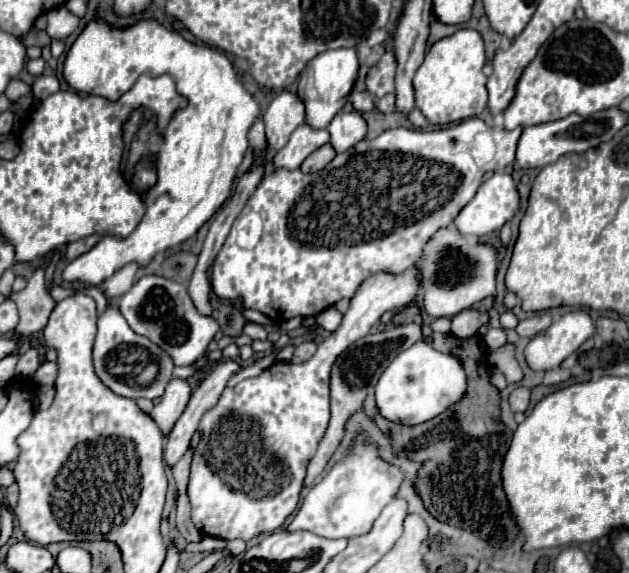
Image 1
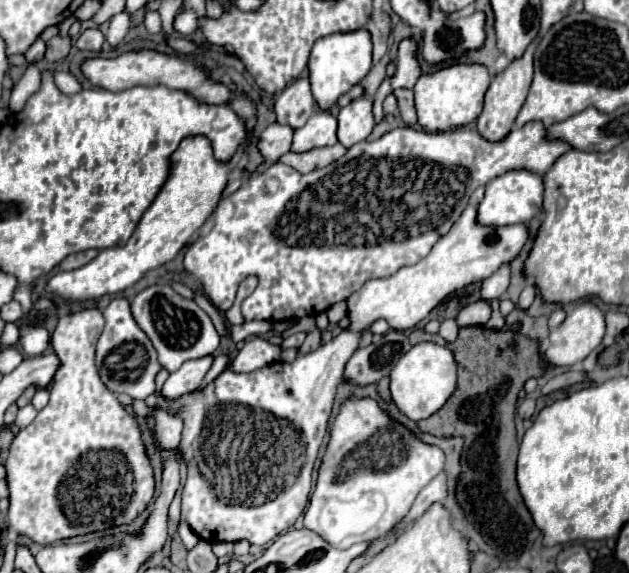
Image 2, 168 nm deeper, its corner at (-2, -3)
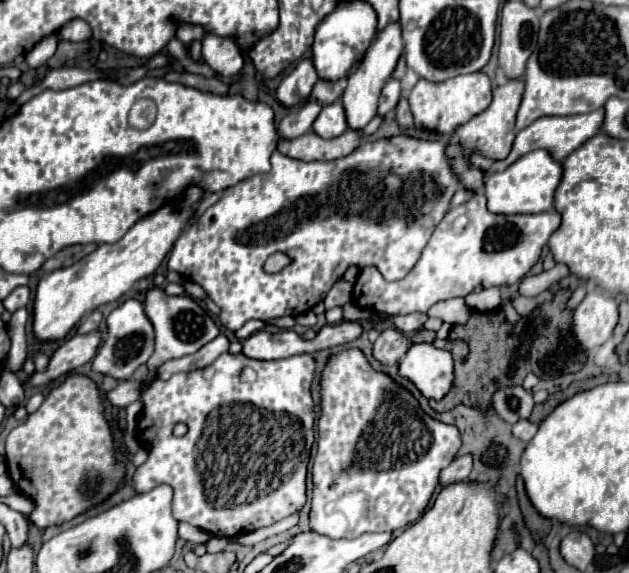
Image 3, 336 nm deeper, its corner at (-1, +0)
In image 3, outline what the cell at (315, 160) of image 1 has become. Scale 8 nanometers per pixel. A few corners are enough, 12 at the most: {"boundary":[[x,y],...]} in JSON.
{"boundary":[[347,129],[335,139],[305,133],[279,141],[279,151],[301,161],[349,155],[361,137]]}

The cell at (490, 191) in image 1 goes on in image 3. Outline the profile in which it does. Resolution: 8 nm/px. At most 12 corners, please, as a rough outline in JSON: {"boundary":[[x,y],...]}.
{"boundary":[[543,149],[485,181],[499,215],[553,209],[561,163]]}

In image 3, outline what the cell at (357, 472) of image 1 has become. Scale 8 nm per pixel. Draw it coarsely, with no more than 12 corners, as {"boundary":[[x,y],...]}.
{"boundary":[[359,349],[323,373],[319,535],[417,521],[459,429]]}

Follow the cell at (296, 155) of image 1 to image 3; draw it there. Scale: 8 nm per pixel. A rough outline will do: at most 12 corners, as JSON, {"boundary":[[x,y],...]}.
{"boundary":[[325,105],[311,127],[333,139],[347,129],[343,105]]}

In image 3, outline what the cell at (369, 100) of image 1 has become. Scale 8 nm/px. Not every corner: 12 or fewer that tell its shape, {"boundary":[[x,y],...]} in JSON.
{"boundary":[[321,81],[311,97],[321,105],[333,105],[343,97],[347,81]]}

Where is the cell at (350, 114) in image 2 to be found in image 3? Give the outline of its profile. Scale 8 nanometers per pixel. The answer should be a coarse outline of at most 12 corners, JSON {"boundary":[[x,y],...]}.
{"boundary":[[399,23],[381,31],[343,93],[347,125],[361,131],[403,51]]}

